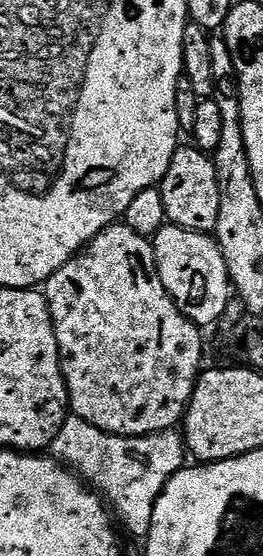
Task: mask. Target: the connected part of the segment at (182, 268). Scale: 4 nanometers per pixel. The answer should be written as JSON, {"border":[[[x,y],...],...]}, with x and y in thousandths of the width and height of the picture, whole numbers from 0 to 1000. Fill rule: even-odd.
{"border":[[[635,401],[582,424],[578,437],[608,507],[624,507],[662,549],[757,592],[825,585],[882,538],[875,495],[825,430],[779,417],[734,417]]]}

